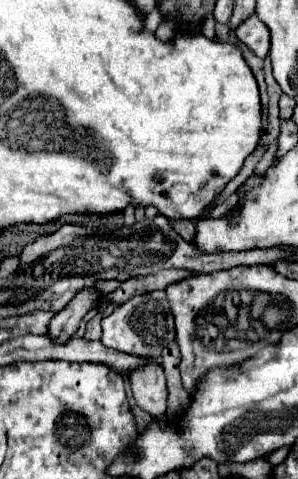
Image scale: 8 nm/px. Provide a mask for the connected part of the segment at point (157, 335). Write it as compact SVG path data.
M148 292L130 298L120 304L110 316L102 318L102 344L106 348L142 356L142 358L158 358L164 346L176 338L174 332L174 316L170 312L166 292Z

